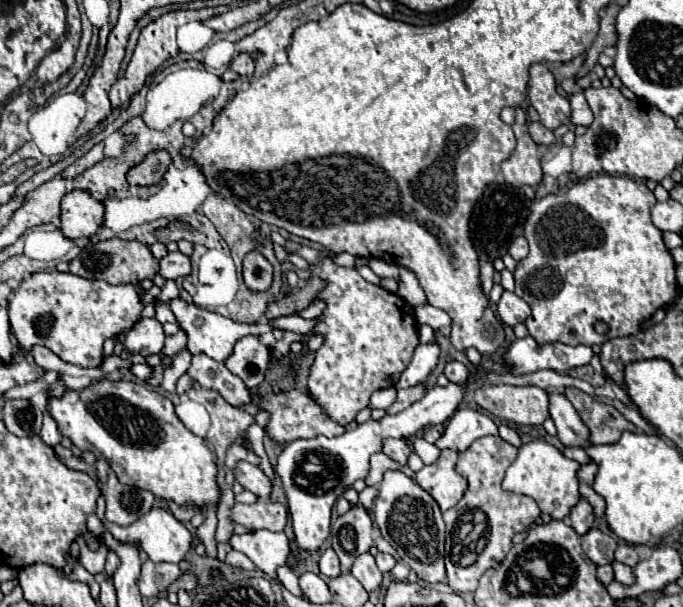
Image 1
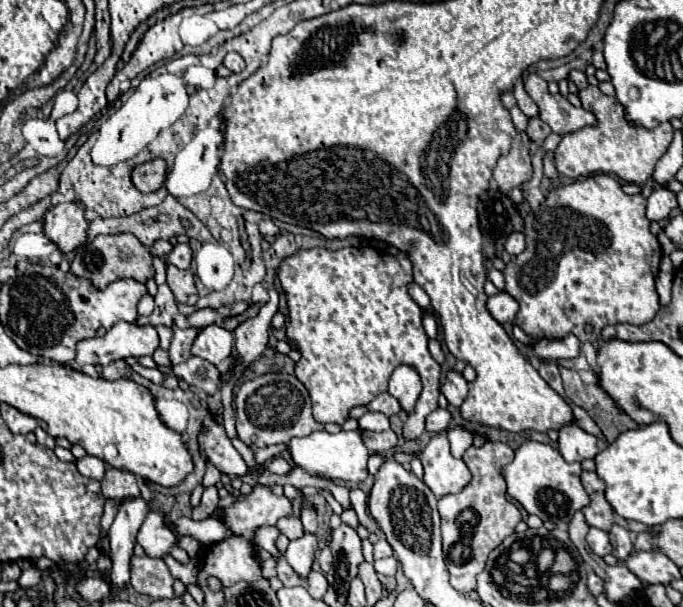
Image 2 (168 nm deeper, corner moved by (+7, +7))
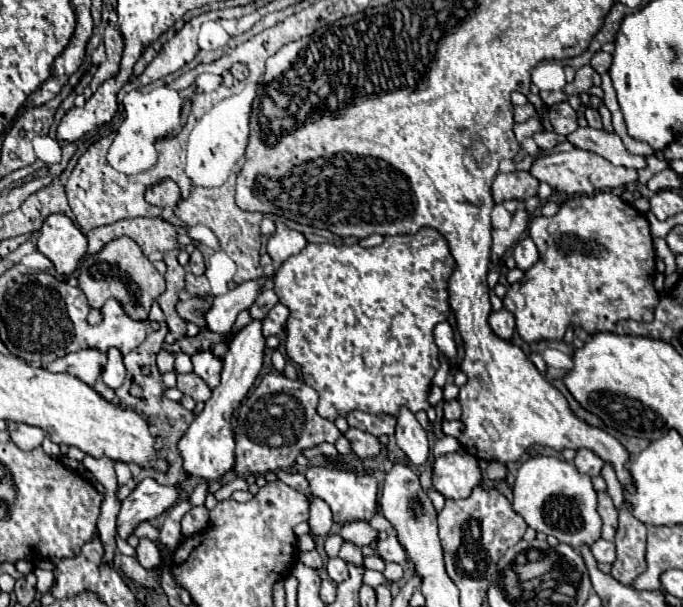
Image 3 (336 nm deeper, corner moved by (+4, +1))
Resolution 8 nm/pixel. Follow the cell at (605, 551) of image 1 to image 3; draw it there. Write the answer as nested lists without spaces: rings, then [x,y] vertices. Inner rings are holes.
[[[597,539],[591,545],[591,553],[599,563],[613,563],[615,561],[615,545],[605,539]]]

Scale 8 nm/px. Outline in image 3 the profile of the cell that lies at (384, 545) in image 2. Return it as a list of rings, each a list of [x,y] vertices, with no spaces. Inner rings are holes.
[[[389,535],[385,541],[379,541],[377,543],[377,551],[385,561],[393,561],[393,563],[399,563],[399,565],[405,565],[405,561],[407,561],[405,551],[401,549],[401,545],[399,545],[395,535]]]

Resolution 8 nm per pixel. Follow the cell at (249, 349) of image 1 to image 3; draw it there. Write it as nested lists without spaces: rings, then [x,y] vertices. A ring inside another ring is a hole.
[[[277,303],[277,305],[267,313],[267,317],[263,319],[263,337],[279,335],[279,331],[285,327],[287,315],[289,315],[289,311],[285,309],[285,305]]]

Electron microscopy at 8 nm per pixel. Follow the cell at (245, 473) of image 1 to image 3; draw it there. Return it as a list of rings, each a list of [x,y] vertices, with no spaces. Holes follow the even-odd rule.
[[[251,321],[247,327],[243,327],[231,341],[225,359],[223,359],[223,373],[221,383],[213,389],[211,399],[205,403],[203,411],[197,413],[195,421],[189,425],[187,433],[179,441],[179,451],[185,461],[185,471],[189,475],[203,477],[205,481],[219,481],[223,475],[231,473],[235,467],[235,437],[231,431],[231,417],[235,407],[239,407],[241,399],[247,395],[247,391],[253,387],[261,363],[263,363],[263,349],[265,339],[261,335],[261,321]]]

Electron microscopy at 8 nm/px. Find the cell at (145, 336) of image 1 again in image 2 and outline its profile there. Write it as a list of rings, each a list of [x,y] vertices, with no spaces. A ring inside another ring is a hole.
[[[118,323],[104,337],[82,339],[76,347],[76,363],[106,365],[116,359],[152,355],[159,347],[159,336],[154,327],[138,327],[136,323]]]

